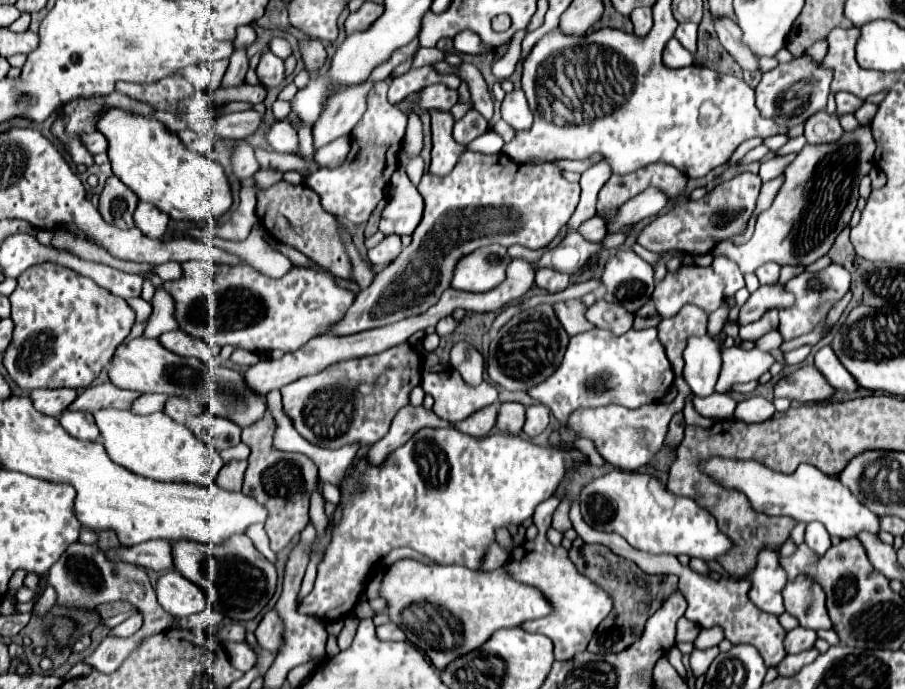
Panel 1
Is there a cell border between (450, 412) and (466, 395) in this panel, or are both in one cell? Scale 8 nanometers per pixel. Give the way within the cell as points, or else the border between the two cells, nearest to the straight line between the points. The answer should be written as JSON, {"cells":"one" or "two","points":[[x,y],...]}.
{"cells":"one","points":[[460,408]]}

